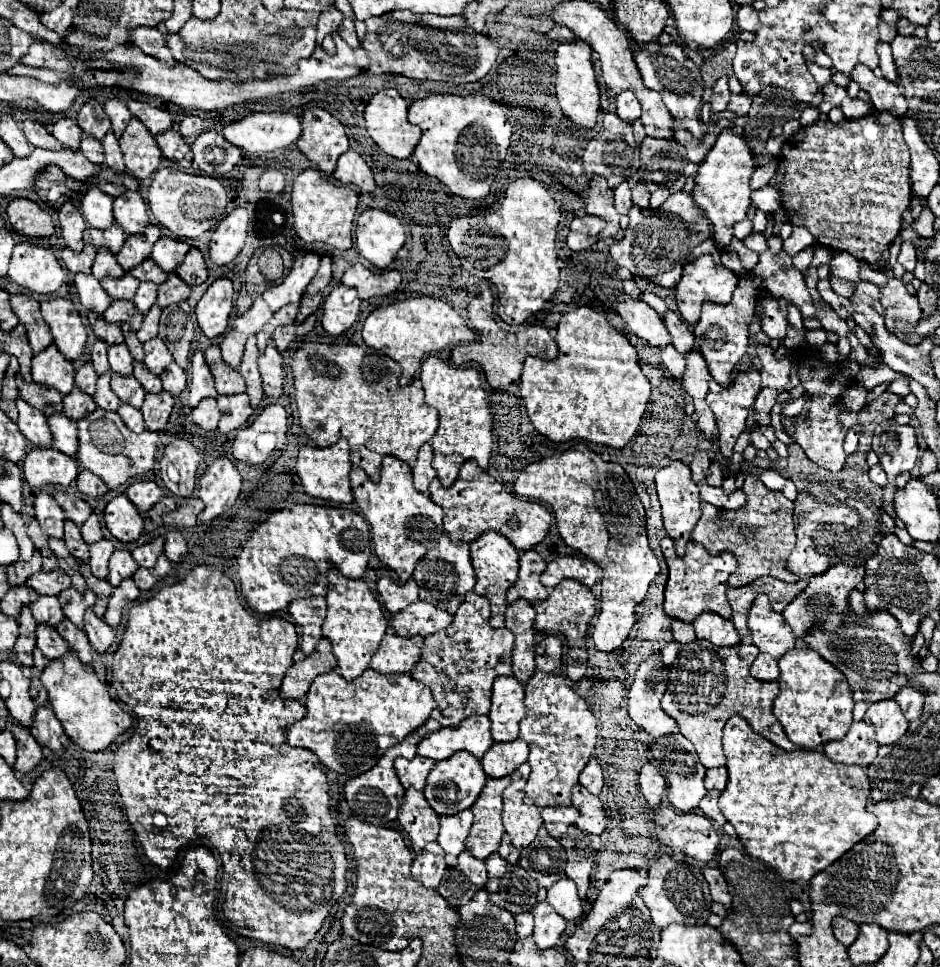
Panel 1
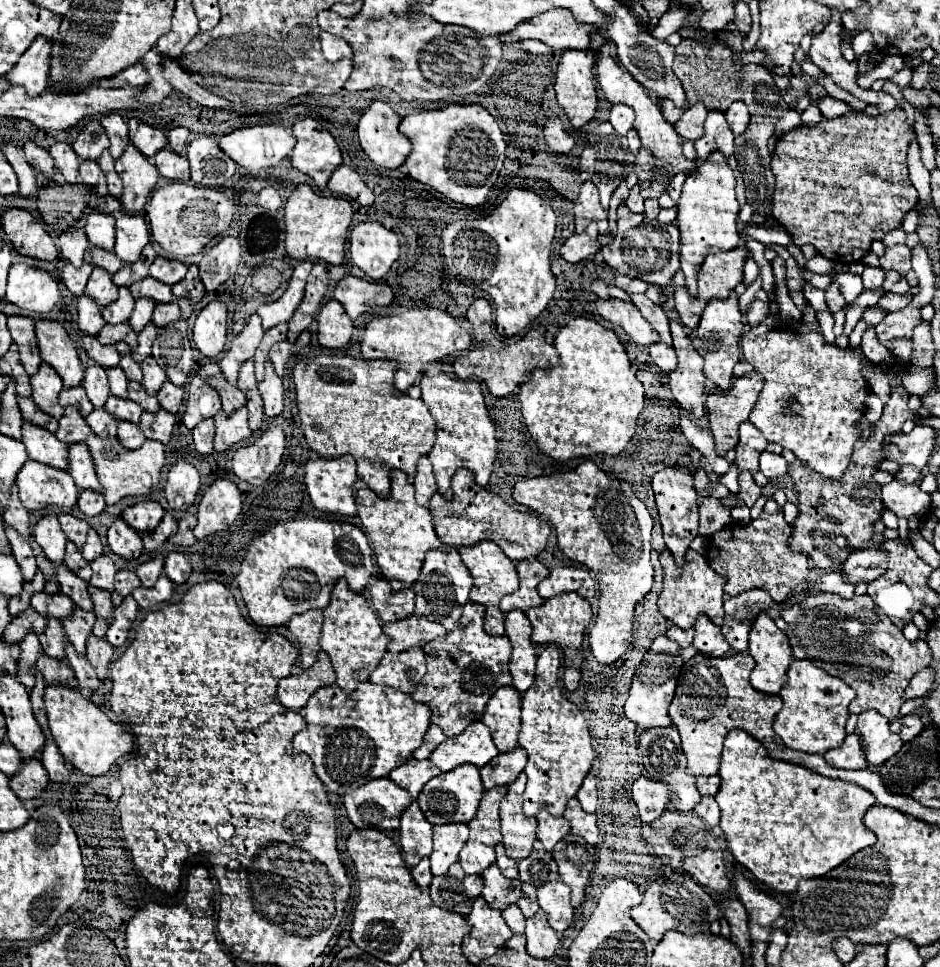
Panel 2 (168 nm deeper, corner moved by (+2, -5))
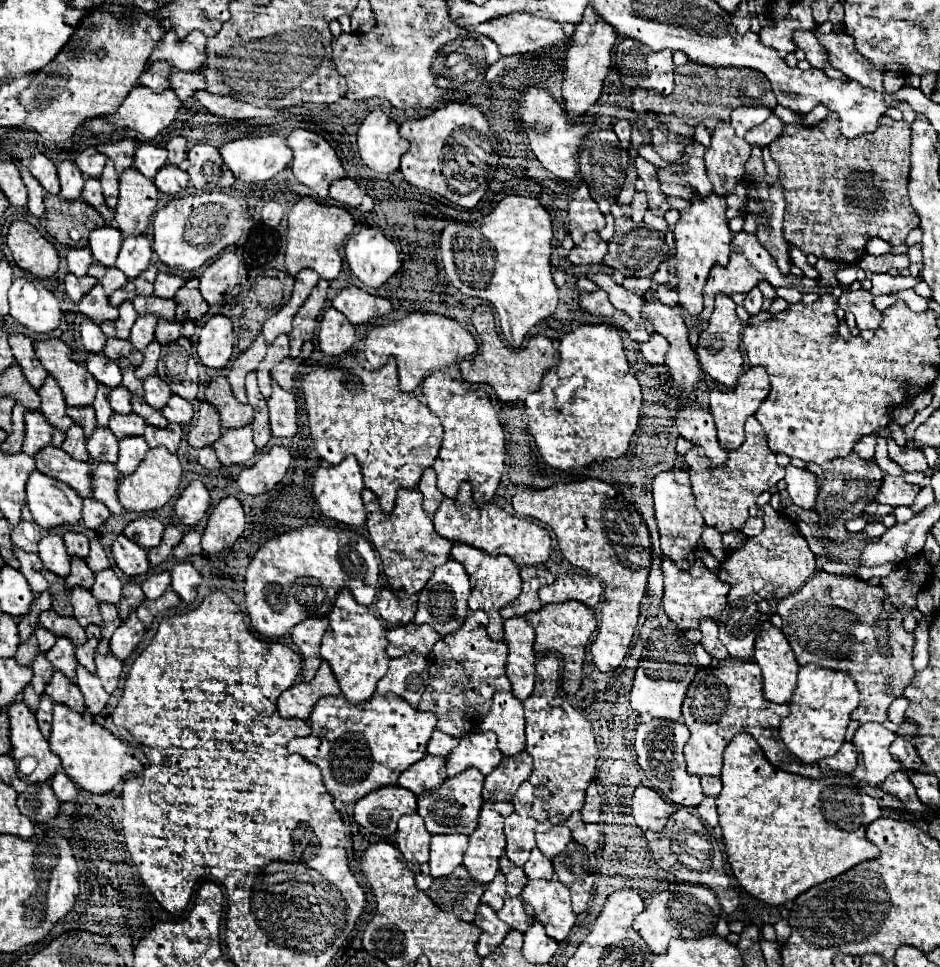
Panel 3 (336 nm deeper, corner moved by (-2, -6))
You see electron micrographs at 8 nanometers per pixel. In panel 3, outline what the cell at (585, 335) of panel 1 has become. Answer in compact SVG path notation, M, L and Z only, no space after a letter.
M606 324L598 326L578 326L576 330L564 334L559 340L560 364L546 370L540 390L528 394L524 408L530 422L530 432L536 440L538 452L544 462L558 470L570 470L576 466L588 466L598 458L620 458L626 454L632 434L638 428L638 412L642 404L642 388L634 374L630 374L630 364L622 348L622 340L616 328Z

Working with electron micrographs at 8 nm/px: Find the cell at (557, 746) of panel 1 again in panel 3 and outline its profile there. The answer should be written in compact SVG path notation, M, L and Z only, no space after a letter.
M548 654L536 662L536 678L532 696L524 702L526 712L526 752L534 758L534 770L530 774L530 784L536 788L536 802L532 808L534 818L542 820L536 826L536 846L546 858L558 856L566 844L572 840L570 830L562 824L572 812L582 810L586 788L594 778L598 744L592 732L592 724L574 710L560 696L560 660L556 654Z

